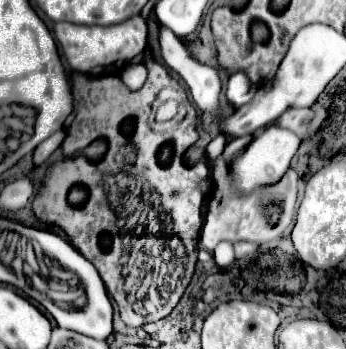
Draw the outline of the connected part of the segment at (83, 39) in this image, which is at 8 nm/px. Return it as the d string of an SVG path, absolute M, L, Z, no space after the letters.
M134 16L114 26L78 26L78 24L56 22L54 34L62 44L64 56L72 70L82 72L86 76L110 76L110 74L118 74L120 68L124 68L132 58L144 52L148 28L142 16Z

